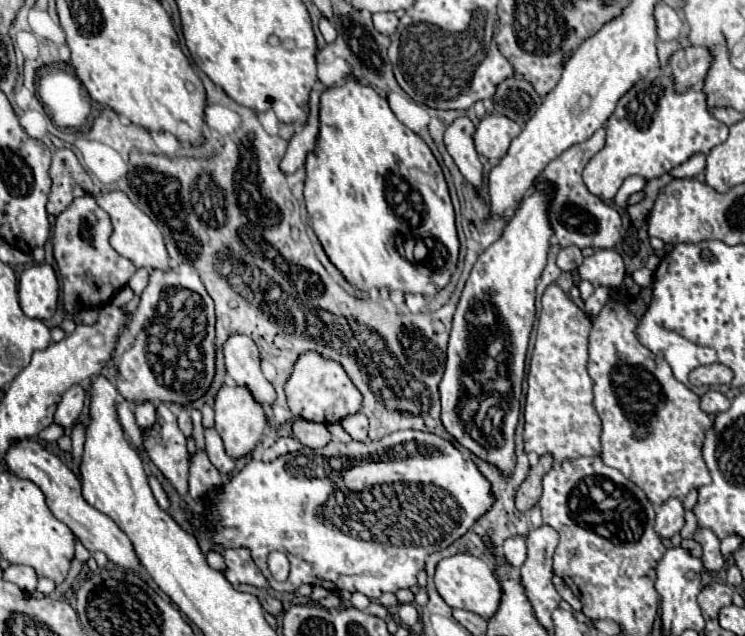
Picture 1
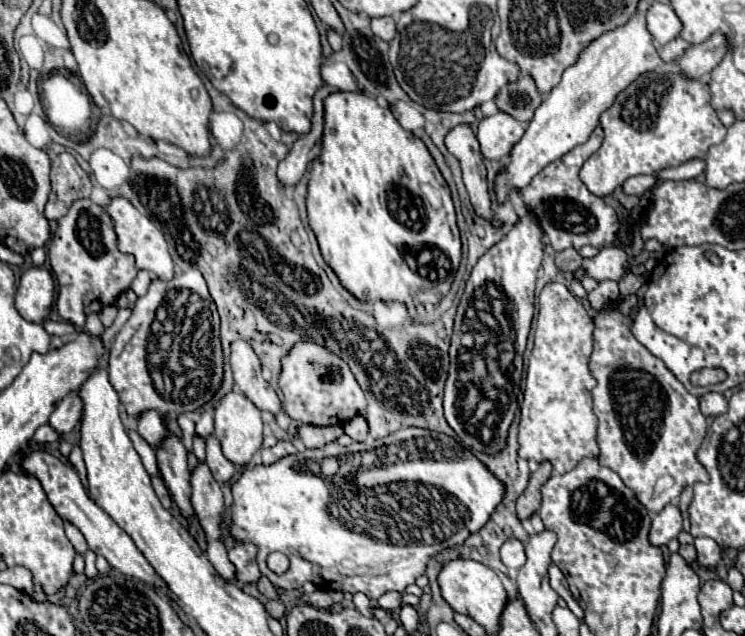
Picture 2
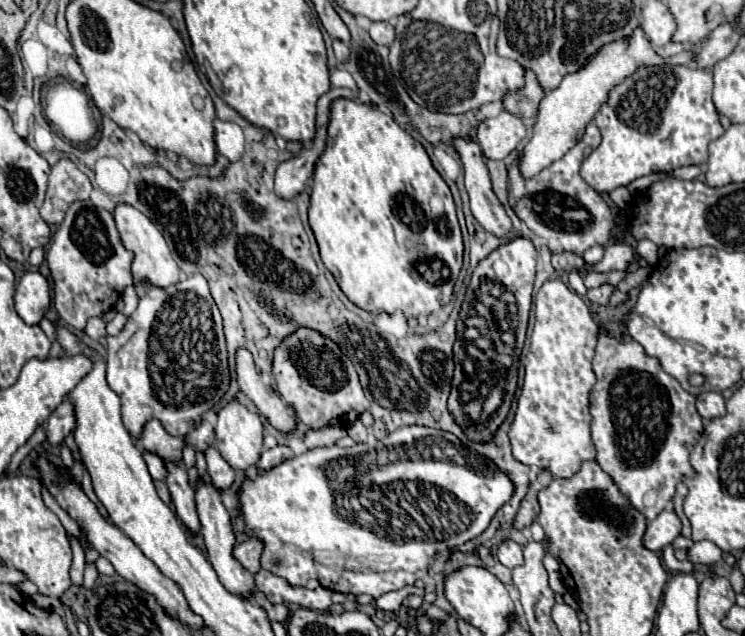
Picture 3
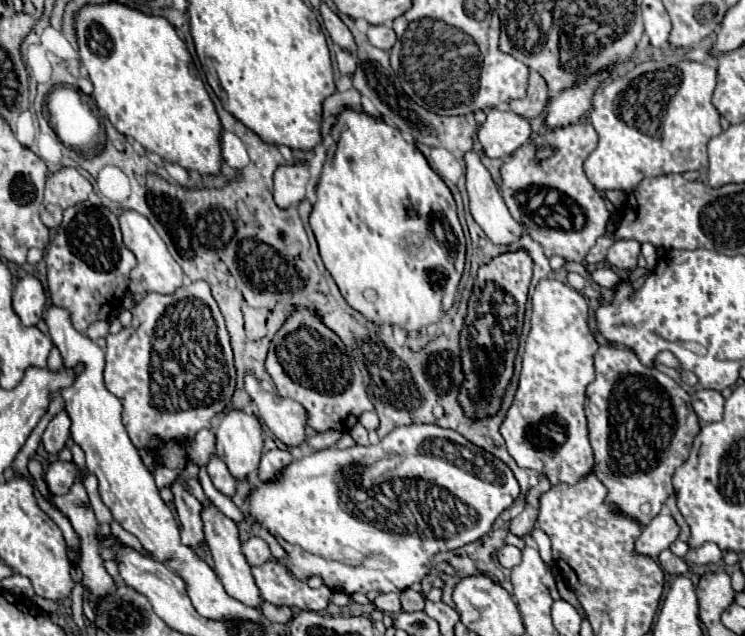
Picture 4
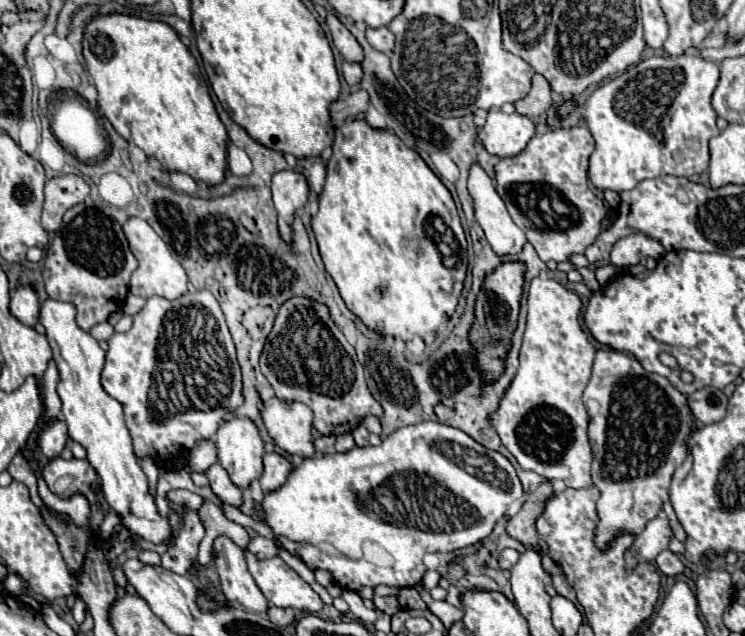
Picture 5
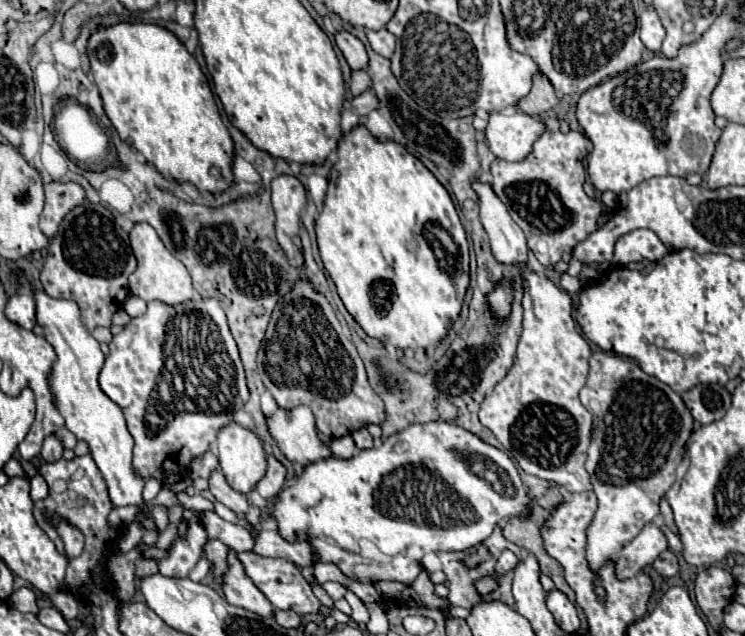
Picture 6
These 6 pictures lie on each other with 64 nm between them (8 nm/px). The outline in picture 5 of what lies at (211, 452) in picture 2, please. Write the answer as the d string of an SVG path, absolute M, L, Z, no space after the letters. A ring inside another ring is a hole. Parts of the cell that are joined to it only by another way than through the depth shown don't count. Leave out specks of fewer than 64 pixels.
M214 464L208 472L206 472L208 480L210 480L210 488L212 492L228 506L236 506L240 508L244 504L242 500L242 492L238 486L234 486L226 474L226 470L220 464Z

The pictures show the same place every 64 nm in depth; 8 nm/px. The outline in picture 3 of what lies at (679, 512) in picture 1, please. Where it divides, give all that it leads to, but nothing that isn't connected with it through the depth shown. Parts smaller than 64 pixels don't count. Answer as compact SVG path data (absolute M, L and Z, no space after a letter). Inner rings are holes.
M664 510L652 522L648 522L646 534L644 534L644 548L660 554L676 536L680 536L680 530L682 530L682 524L676 512Z

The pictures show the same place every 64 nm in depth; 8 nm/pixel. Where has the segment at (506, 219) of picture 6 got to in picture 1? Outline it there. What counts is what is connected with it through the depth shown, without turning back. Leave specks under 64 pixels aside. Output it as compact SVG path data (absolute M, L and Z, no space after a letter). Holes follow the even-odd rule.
M458 118L452 126L448 126L444 134L444 144L448 154L454 158L460 168L464 180L472 184L476 190L482 188L482 162L474 148L474 124L470 118Z

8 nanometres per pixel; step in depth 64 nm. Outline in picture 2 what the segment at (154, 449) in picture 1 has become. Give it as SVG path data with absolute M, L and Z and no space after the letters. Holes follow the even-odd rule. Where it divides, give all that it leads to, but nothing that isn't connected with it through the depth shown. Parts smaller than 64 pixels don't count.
M168 432L168 438L164 440L162 448L156 450L156 456L158 456L160 474L172 494L172 500L180 508L182 516L192 518L194 508L190 504L190 470L186 464L186 450L180 438Z

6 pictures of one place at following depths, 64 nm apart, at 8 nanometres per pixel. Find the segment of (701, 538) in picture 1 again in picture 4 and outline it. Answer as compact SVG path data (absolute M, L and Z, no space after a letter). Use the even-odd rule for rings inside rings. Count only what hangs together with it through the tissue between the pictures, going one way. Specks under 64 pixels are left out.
M704 544L702 548L688 550L686 554L686 560L694 564L710 564L710 562L718 562L718 558L720 558L720 552L716 544Z

